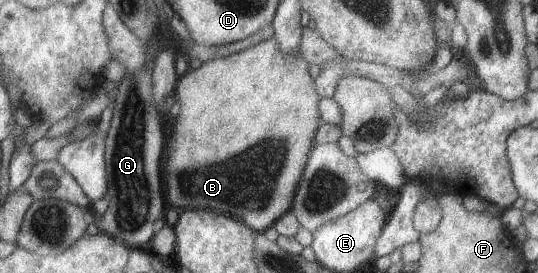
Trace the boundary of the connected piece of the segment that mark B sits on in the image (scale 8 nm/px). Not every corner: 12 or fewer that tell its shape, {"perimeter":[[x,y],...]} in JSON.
{"perimeter":[[272,36],[178,77],[170,205],[256,232],[322,122]]}

